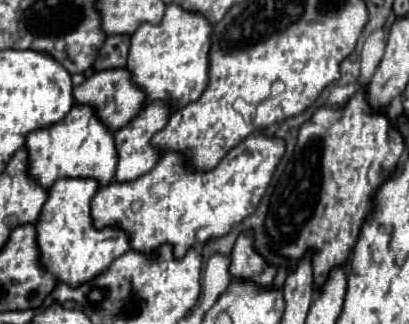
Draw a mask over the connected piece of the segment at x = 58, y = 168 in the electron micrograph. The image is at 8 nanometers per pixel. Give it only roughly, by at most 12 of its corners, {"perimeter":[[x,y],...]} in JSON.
{"perimeter":[[91,106],[25,142],[29,176],[115,178],[111,130]]}

